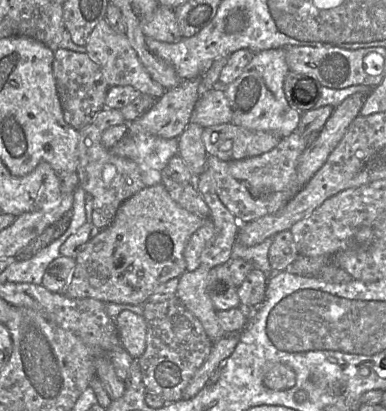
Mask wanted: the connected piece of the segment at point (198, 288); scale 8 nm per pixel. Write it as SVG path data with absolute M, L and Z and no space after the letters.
M200 265L195 271L185 271L179 278L175 296L201 322L207 336L215 343L226 334L218 322L217 310L207 292L210 270Z

